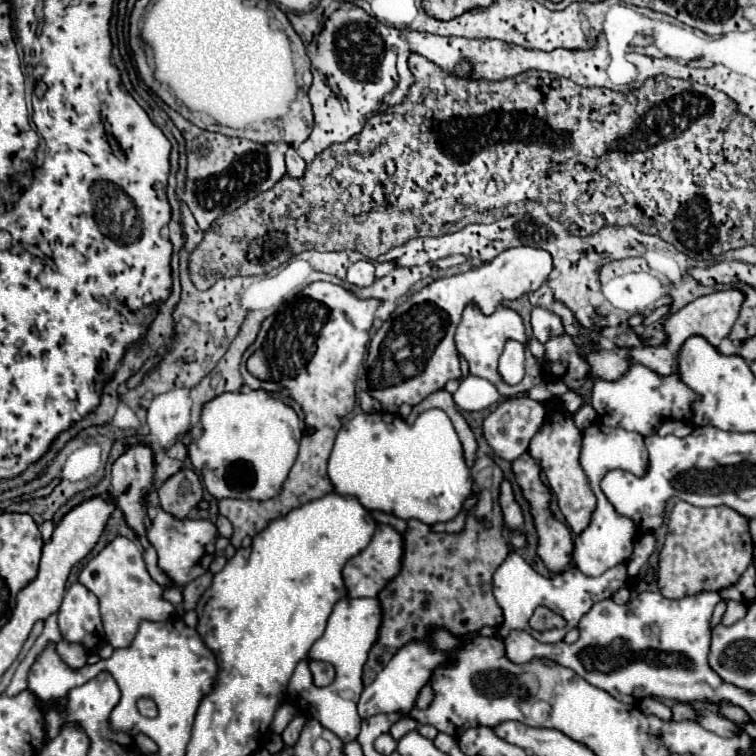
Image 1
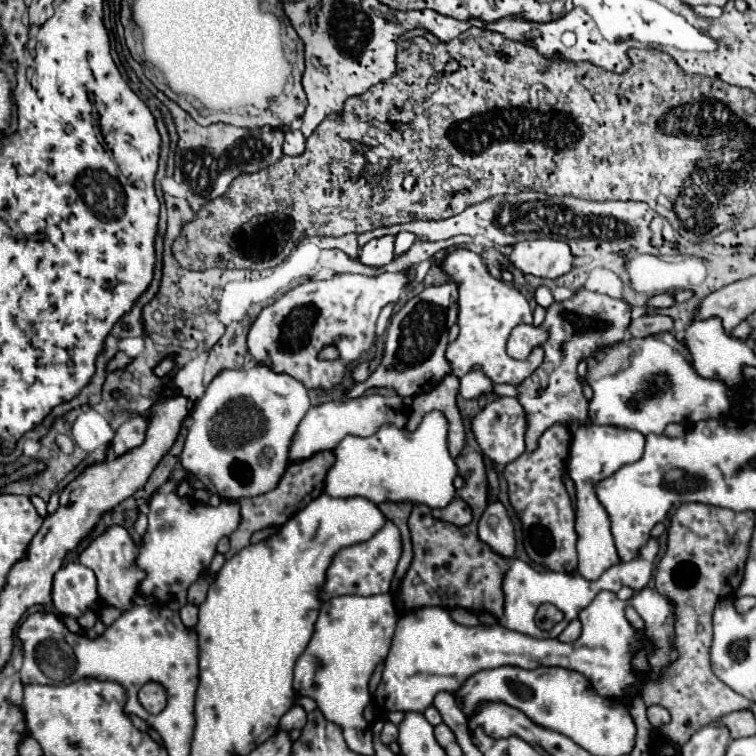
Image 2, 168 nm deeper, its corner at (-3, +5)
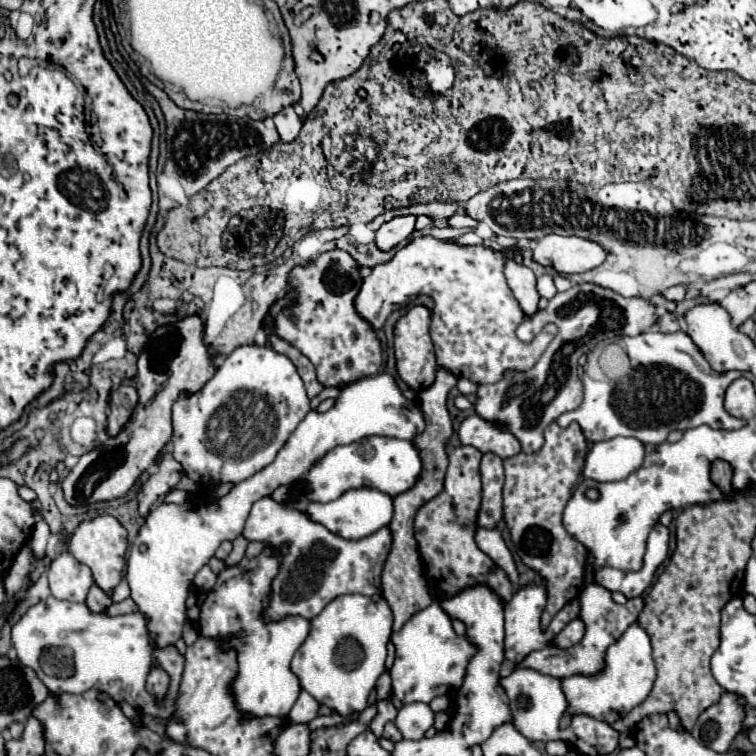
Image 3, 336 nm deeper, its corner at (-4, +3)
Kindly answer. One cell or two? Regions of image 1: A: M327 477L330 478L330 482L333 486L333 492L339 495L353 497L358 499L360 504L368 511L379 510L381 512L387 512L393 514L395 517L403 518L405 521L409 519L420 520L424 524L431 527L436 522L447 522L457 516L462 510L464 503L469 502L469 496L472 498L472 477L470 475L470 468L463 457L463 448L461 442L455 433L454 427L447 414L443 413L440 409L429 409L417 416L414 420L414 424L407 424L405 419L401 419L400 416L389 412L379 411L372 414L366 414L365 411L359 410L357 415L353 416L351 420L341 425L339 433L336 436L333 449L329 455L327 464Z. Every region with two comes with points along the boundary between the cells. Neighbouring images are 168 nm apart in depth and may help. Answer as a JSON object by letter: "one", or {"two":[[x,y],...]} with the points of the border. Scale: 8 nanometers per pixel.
{"A":"one"}

